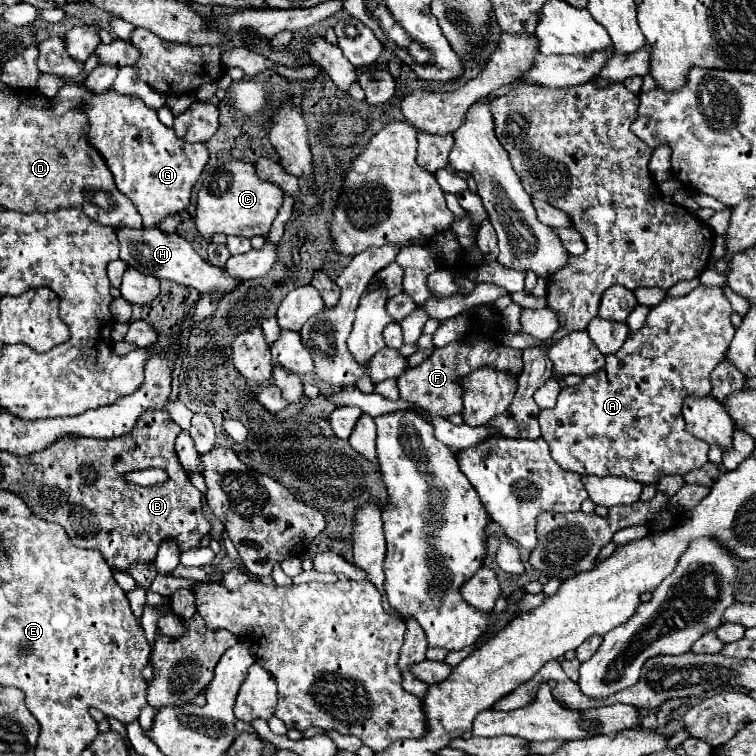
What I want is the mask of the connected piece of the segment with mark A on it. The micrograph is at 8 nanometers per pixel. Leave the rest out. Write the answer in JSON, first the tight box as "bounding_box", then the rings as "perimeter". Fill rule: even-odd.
{"bounding_box":[538,286,734,484],"perimeter":[[[698,286],[682,298],[664,300],[650,310],[642,330],[630,334],[618,352],[606,356],[602,370],[594,372],[594,376],[586,376],[578,386],[562,388],[556,406],[552,410],[540,410],[538,416],[542,438],[548,442],[550,454],[558,466],[580,474],[623,476],[642,484],[656,484],[662,476],[686,474],[704,466],[710,446],[686,432],[680,410],[688,394],[706,396],[710,392],[710,372],[718,360],[726,356],[734,336],[730,312],[730,302],[724,298],[720,286]]]}

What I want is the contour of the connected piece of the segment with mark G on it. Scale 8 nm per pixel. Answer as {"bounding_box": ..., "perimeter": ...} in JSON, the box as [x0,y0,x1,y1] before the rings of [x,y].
{"bounding_box":[56,82,208,228],"perimeter":[[[66,82],[56,94],[58,102],[74,98],[84,102],[80,112],[88,118],[88,142],[104,158],[118,190],[138,208],[144,228],[152,228],[166,216],[174,216],[188,208],[192,188],[208,162],[206,144],[190,144],[178,138],[174,128],[168,128],[158,120],[154,108],[148,108],[142,100],[130,98],[112,88],[102,94],[94,94],[84,84]]]}

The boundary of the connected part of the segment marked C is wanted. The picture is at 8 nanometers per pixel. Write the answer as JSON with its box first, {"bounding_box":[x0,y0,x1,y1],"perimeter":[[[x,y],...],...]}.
{"bounding_box":[196,160,284,240],"perimeter":[[[232,160],[218,166],[210,176],[204,178],[196,198],[196,230],[210,240],[212,234],[238,234],[238,236],[266,236],[272,220],[282,206],[284,192],[278,184],[260,180],[256,164],[244,160]]]}

